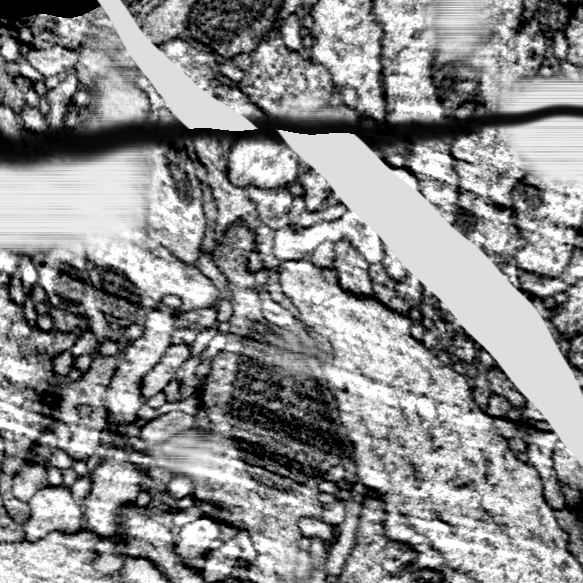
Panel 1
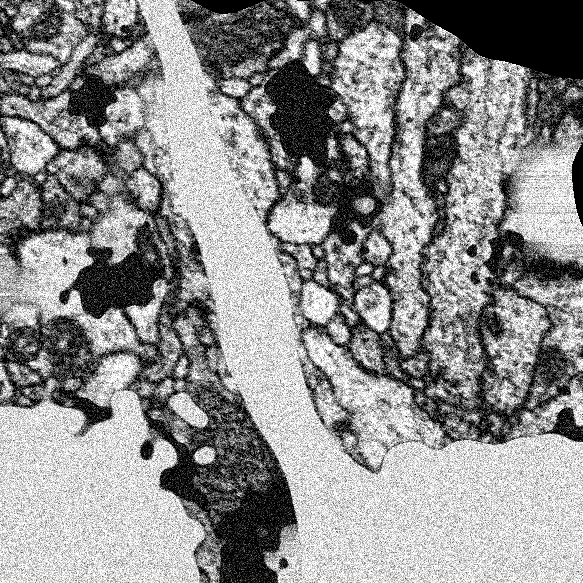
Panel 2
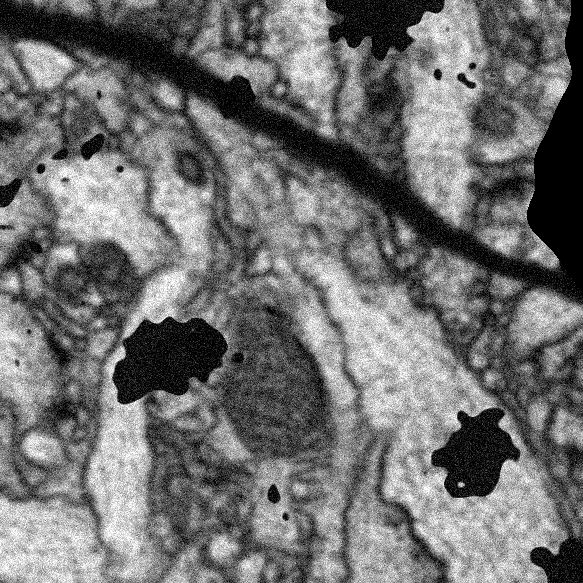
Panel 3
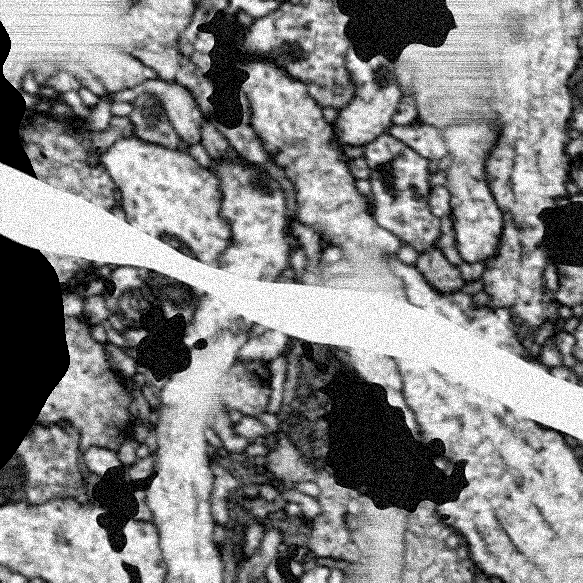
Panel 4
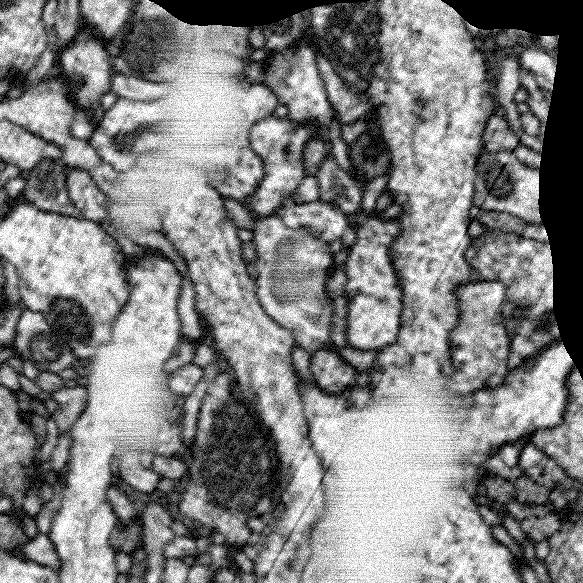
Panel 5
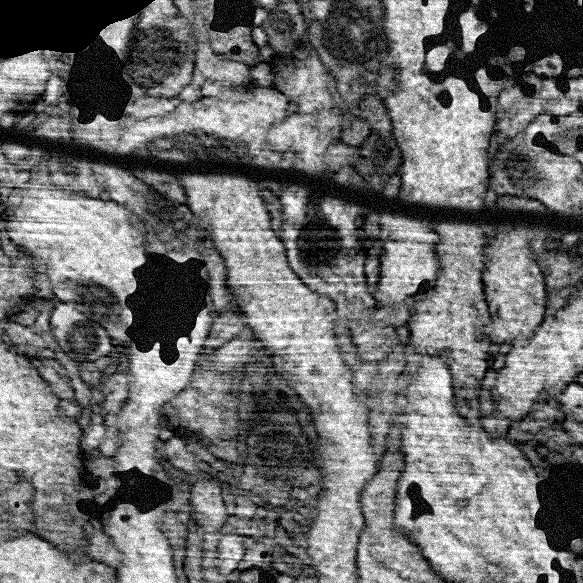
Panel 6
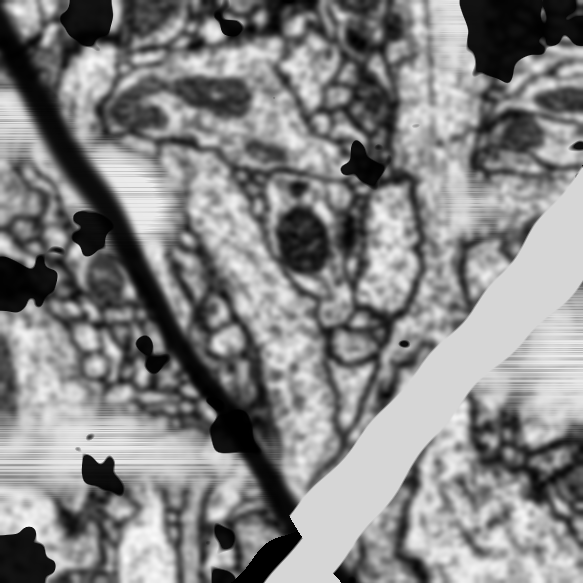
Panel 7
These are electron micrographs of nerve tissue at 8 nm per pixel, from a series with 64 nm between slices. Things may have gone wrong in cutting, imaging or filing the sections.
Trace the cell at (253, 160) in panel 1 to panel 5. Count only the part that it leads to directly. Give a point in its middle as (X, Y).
(281, 144)

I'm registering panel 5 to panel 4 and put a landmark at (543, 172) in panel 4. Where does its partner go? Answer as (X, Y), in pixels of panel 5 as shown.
(444, 248)

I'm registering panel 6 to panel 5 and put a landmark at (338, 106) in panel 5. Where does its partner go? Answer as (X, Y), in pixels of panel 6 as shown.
(347, 101)

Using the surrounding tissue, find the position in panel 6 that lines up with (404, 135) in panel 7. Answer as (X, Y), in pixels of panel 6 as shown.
(411, 194)

